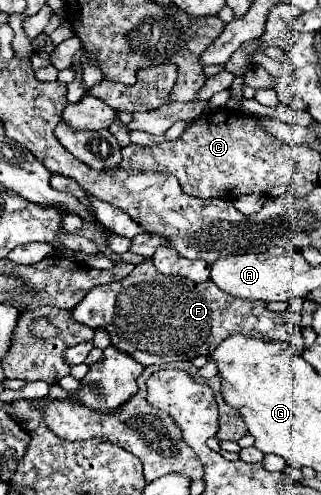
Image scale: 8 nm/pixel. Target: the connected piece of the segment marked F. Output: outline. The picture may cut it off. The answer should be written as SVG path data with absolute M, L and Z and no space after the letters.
M141 262L133 268L129 276L125 276L119 282L111 282L105 286L93 288L85 300L78 304L72 311L73 320L79 324L85 324L89 328L103 328L111 336L111 344L135 358L143 366L151 364L171 364L181 360L193 360L201 354L211 354L225 338L233 334L253 336L259 340L277 340L287 342L295 352L303 352L305 340L301 334L301 314L293 312L271 312L265 308L265 302L261 300L243 300L235 298L223 290L219 290L211 280L197 284L181 276L165 276L157 272L153 262Z

